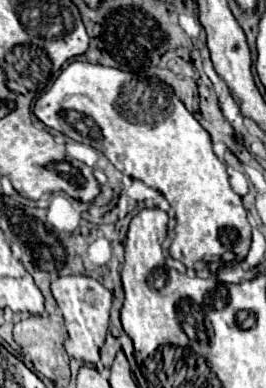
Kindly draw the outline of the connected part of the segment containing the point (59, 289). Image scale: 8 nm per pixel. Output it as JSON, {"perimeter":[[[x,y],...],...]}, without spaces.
{"perimeter":[[[85,275],[59,277],[51,283],[53,297],[65,317],[65,325],[69,331],[69,339],[65,341],[65,351],[69,357],[81,359],[85,363],[99,361],[99,349],[105,341],[107,325],[109,325],[109,309],[111,309],[111,291],[107,291],[99,281]]]}

